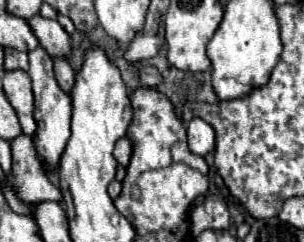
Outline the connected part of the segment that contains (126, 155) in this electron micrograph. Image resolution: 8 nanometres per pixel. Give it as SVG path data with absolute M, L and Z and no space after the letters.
M121 137L115 145L115 159L119 161L121 167L129 167L129 159L133 153L133 143L129 137Z

